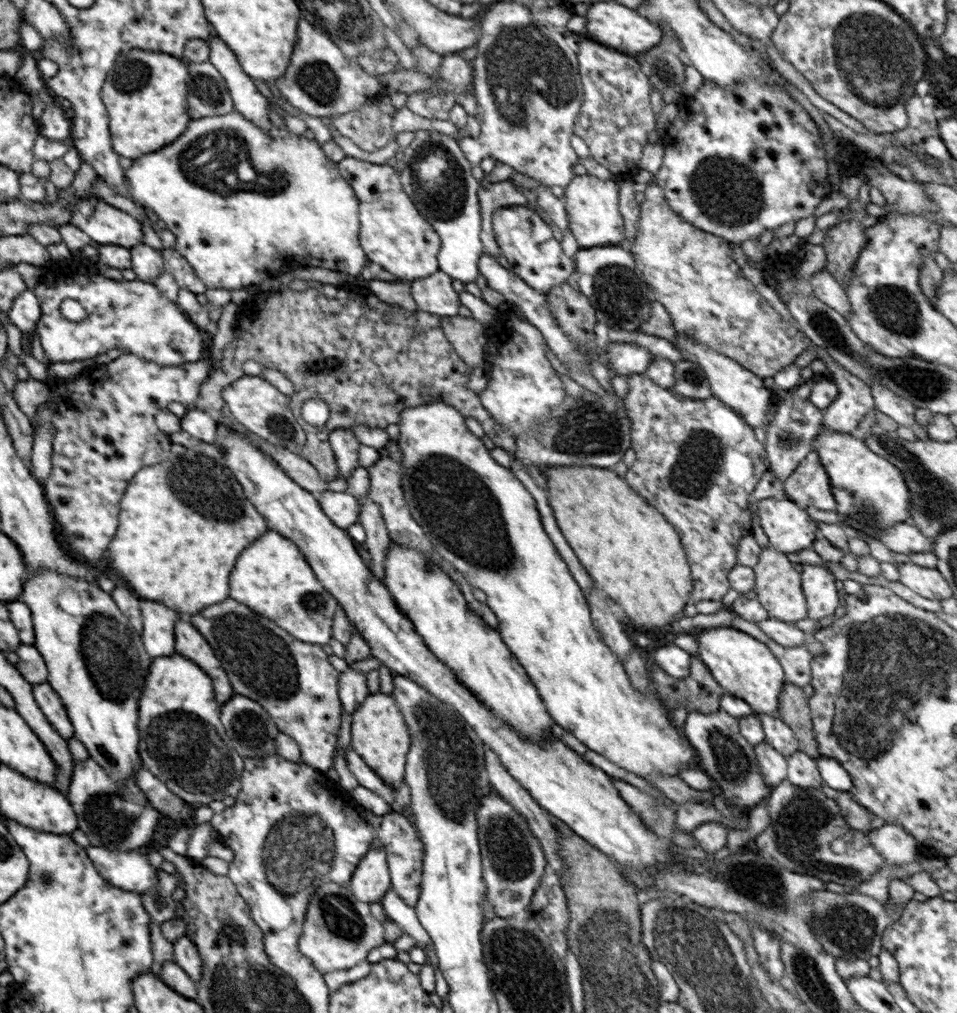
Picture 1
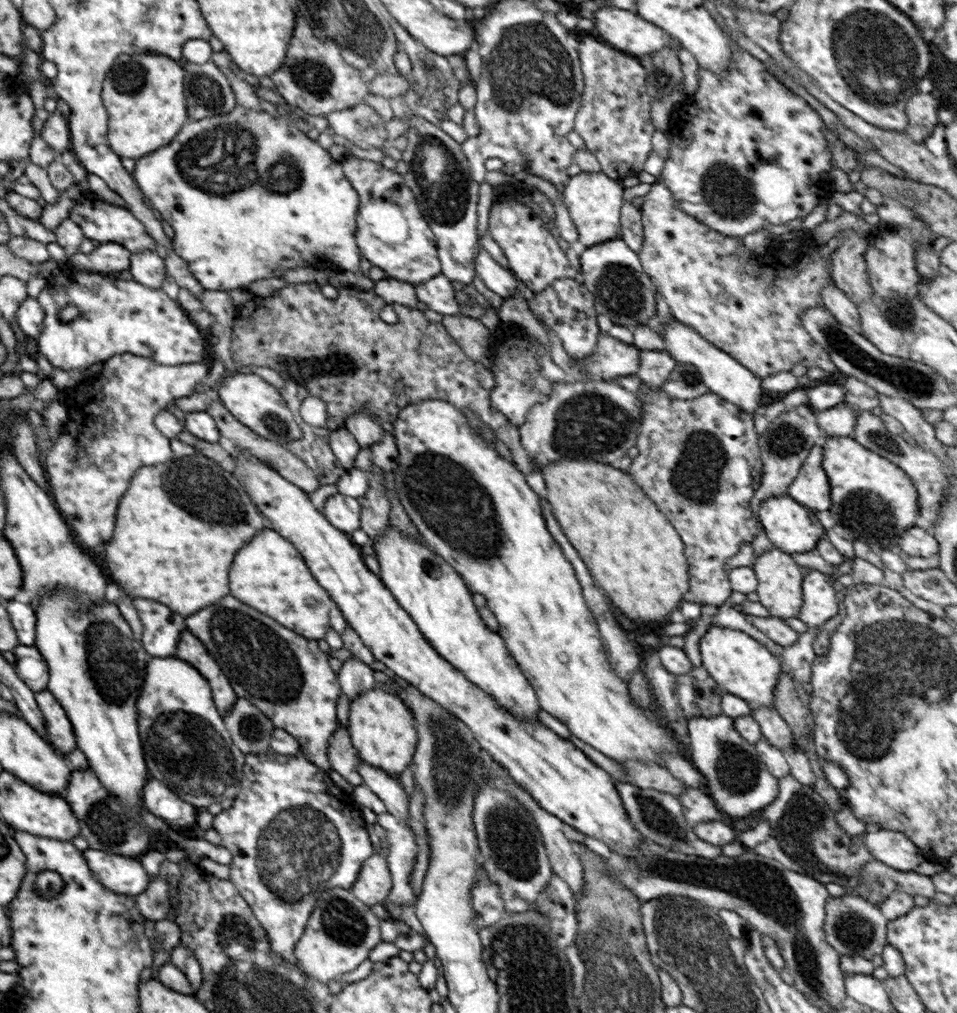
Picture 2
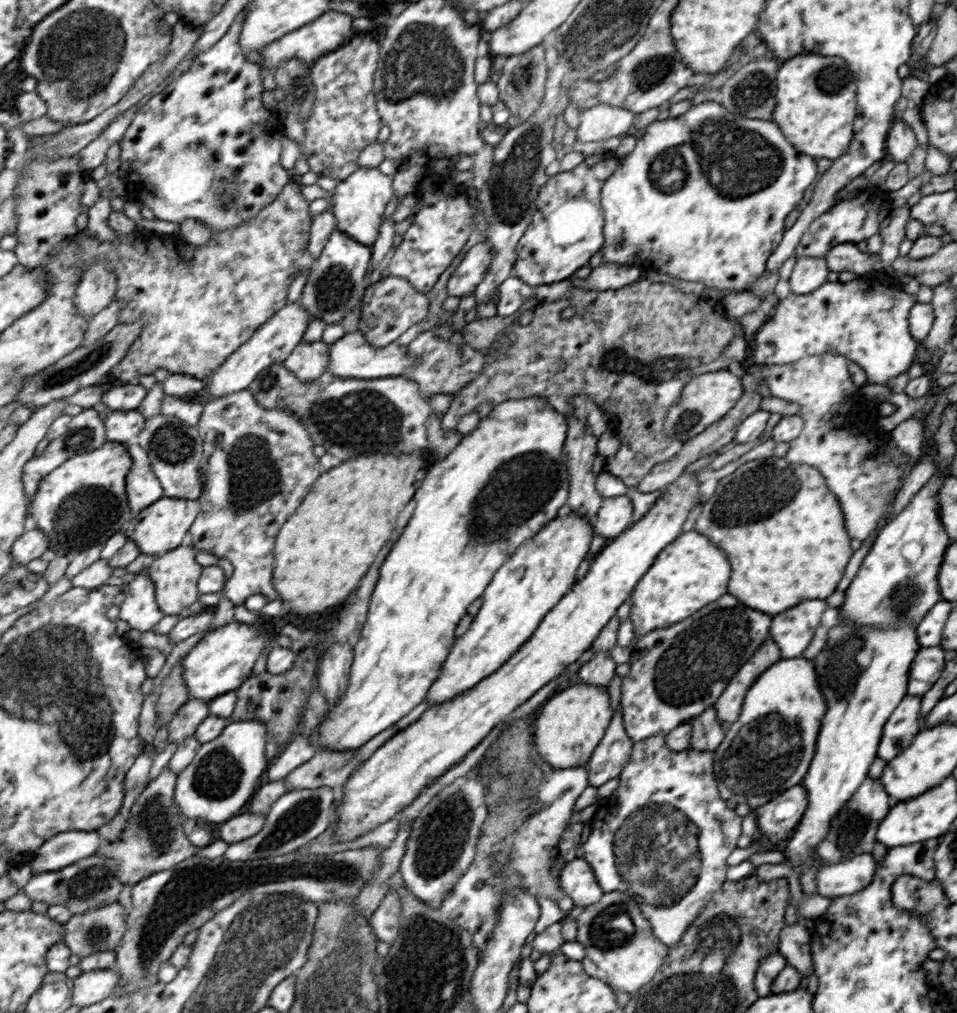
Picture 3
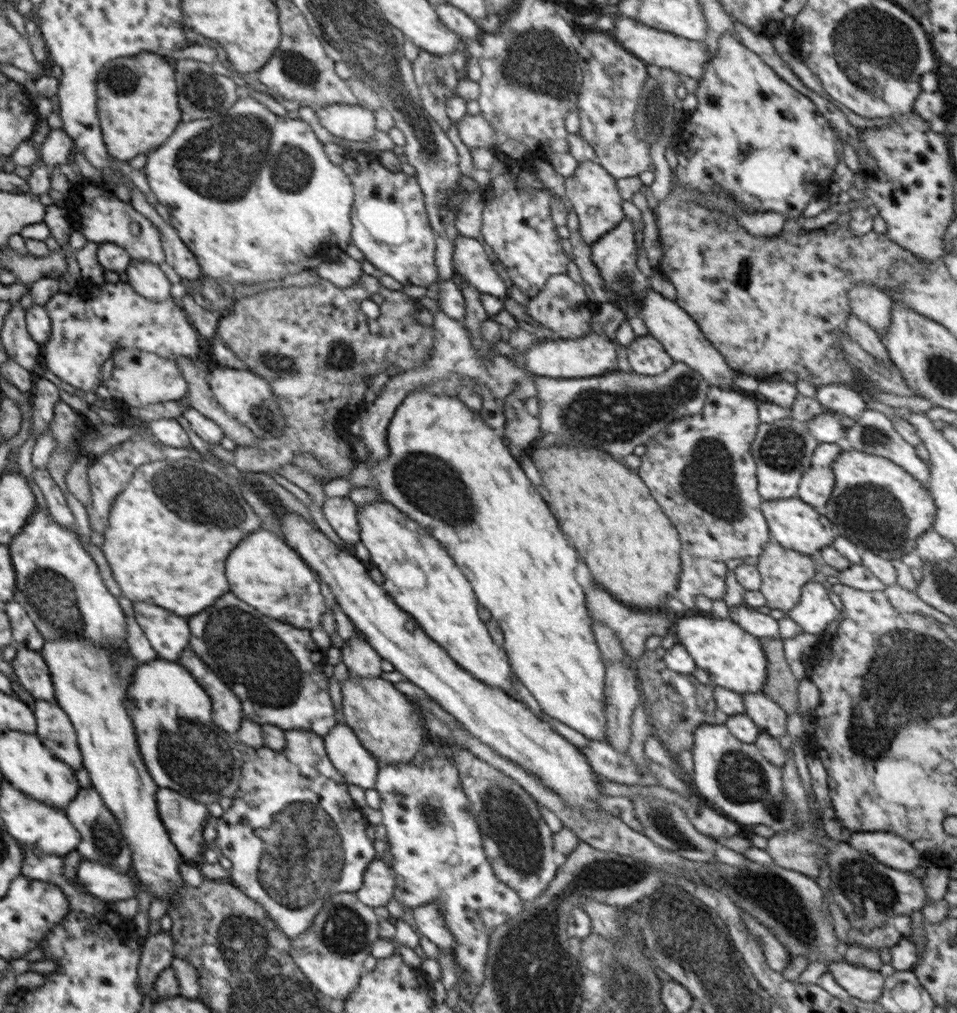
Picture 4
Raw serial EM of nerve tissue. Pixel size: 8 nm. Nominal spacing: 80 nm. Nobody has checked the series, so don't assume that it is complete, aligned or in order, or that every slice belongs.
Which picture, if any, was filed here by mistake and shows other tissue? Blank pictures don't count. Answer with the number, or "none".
none

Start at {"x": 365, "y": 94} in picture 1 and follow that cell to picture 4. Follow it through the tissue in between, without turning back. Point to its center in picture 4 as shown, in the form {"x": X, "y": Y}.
{"x": 301, "y": 71}

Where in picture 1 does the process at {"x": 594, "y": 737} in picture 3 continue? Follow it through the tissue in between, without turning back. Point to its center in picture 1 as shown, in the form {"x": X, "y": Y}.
{"x": 380, "y": 734}

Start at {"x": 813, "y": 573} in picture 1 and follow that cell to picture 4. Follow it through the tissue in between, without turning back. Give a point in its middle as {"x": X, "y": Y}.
{"x": 817, "y": 608}

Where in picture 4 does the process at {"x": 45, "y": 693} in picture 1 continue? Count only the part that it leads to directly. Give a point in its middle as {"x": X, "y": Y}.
{"x": 55, "y": 731}

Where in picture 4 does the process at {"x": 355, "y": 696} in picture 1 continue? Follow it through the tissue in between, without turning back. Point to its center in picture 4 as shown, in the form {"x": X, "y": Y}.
{"x": 358, "y": 655}

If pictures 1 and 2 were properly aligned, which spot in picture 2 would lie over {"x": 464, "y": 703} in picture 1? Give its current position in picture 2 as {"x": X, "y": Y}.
{"x": 464, "y": 703}

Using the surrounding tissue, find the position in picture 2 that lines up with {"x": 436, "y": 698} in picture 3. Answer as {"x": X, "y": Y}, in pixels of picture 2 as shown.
{"x": 520, "y": 698}

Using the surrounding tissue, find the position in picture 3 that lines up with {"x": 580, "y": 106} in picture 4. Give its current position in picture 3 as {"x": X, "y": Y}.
{"x": 376, "y": 106}

